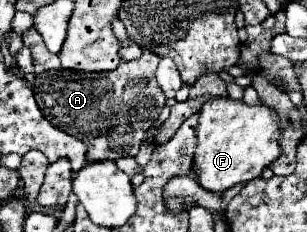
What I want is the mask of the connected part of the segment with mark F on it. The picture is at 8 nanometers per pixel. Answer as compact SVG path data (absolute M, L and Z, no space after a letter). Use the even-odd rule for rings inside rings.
M211 98L199 112L197 126L197 150L195 150L195 174L203 188L223 192L239 182L259 178L263 168L269 166L281 154L281 122L273 108L267 104L249 106L243 100Z

